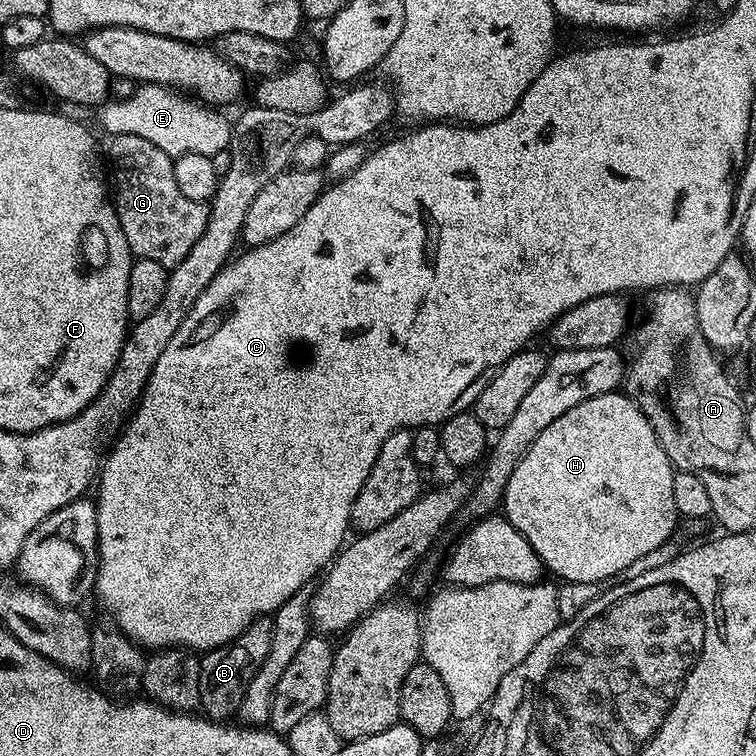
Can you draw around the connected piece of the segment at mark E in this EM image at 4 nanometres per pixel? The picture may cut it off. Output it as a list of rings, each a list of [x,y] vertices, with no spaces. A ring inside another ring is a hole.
[[[141,83],[136,89],[138,90],[133,96],[128,96],[125,100],[109,99],[99,109],[100,124],[108,131],[109,137],[118,134],[138,134],[138,138],[154,142],[158,150],[173,158],[191,152],[212,157],[229,147],[228,143],[231,142],[232,136],[234,137],[234,128],[230,120],[228,124],[226,117],[216,113],[219,111],[182,100],[177,91],[161,84]]]

